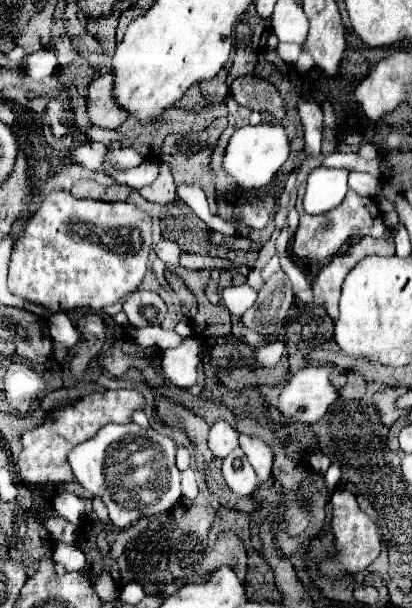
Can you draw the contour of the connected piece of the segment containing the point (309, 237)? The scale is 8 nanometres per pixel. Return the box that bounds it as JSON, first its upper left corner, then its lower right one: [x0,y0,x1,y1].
[297,181,385,260]

